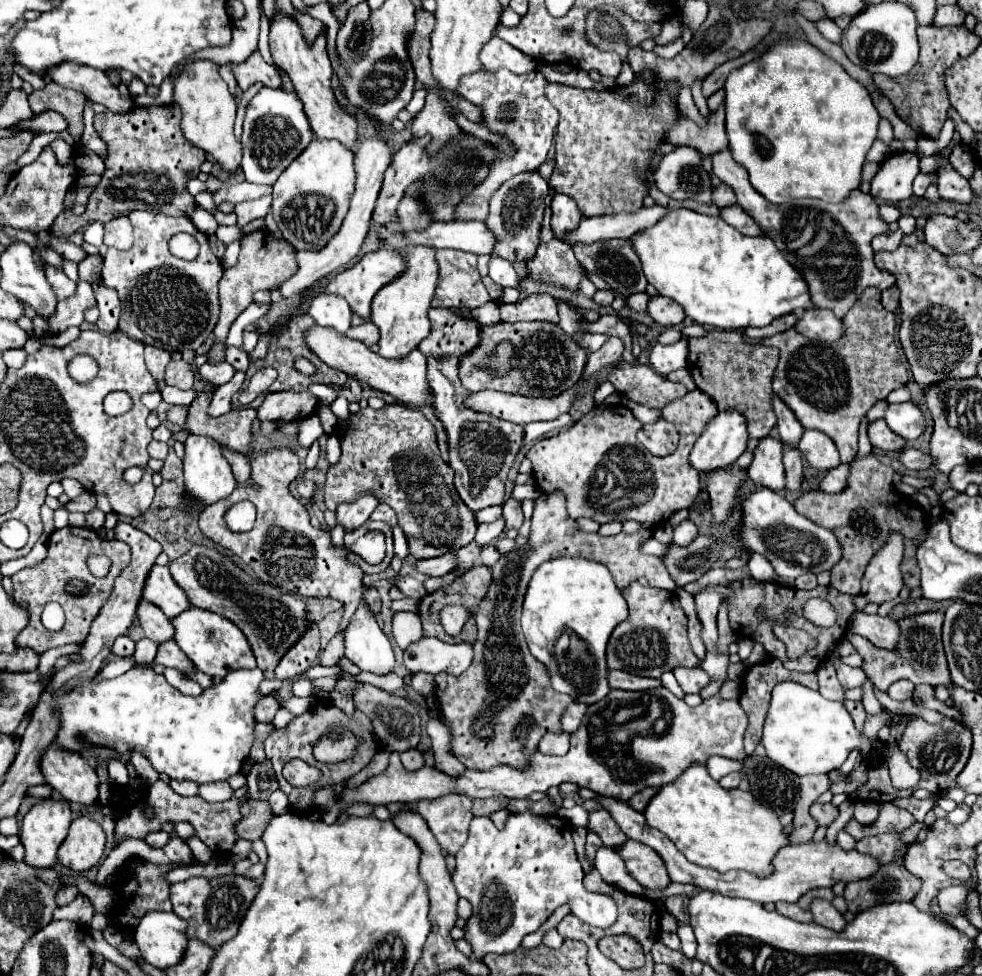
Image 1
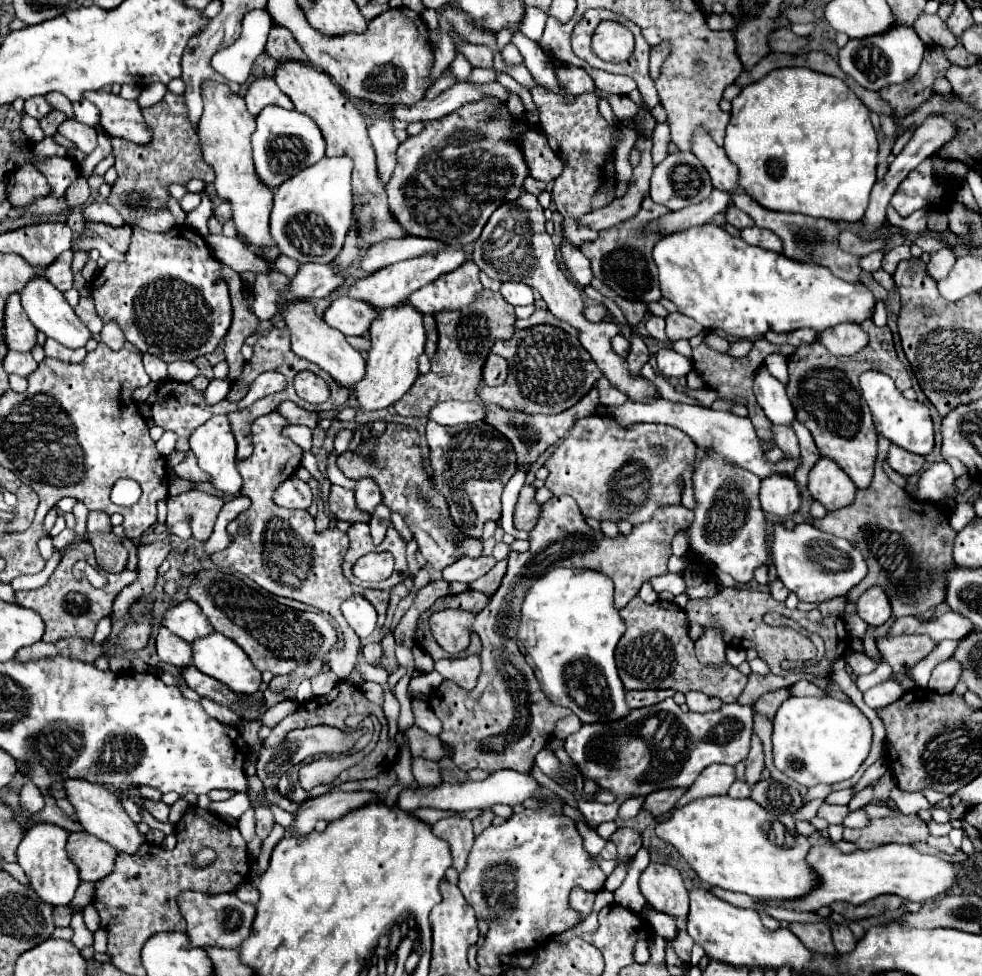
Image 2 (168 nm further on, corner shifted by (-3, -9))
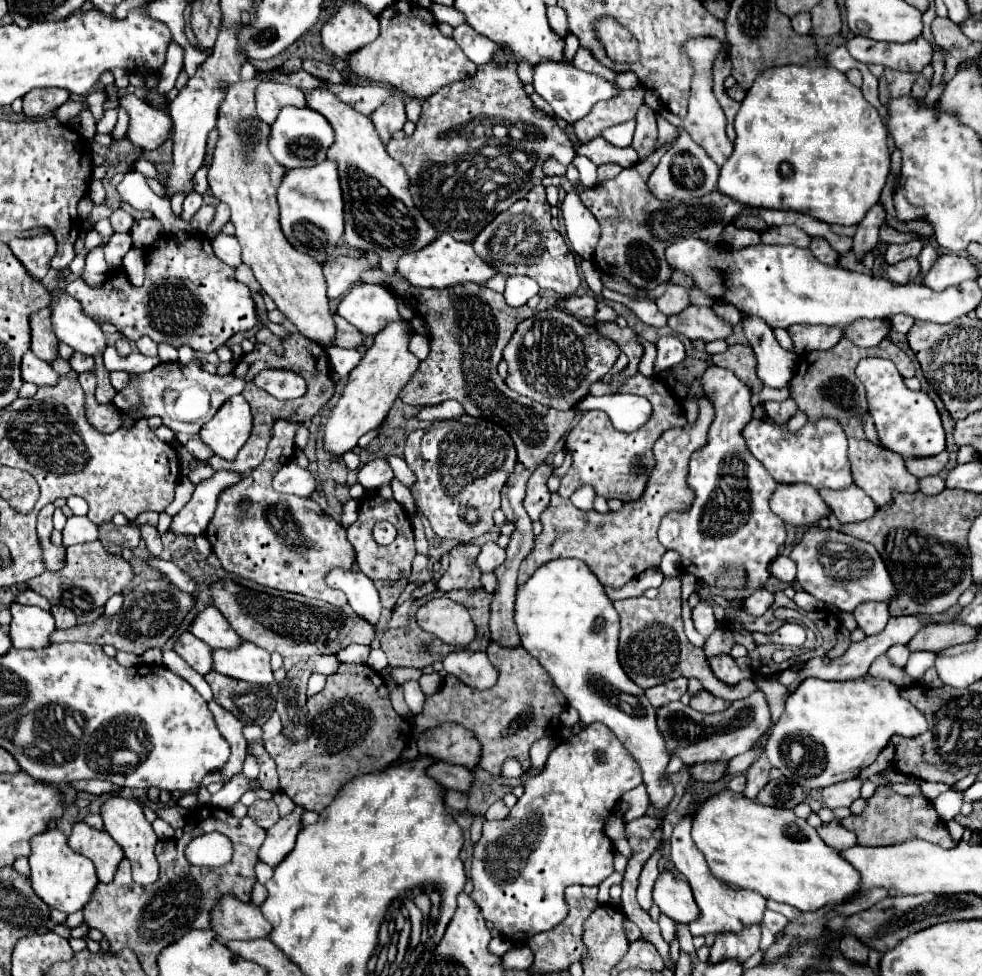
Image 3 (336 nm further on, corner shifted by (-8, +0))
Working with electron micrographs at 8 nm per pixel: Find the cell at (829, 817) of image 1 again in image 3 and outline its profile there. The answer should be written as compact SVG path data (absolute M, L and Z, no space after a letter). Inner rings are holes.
M855 778L855 780L845 780L823 788L823 806L831 810L839 806L851 806L851 802L861 796L861 786L863 786L863 780Z

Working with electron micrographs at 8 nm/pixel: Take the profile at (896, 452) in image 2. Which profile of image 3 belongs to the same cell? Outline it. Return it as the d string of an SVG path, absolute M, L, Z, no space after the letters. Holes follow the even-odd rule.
M943 452L935 458L911 458L911 460L905 460L905 466L907 470L917 476L917 478L925 478L925 476L937 476L945 464L949 460L949 454Z

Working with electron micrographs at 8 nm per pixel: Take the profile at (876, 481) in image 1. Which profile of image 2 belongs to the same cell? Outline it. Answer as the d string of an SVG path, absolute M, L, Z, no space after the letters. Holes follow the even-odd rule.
M878 435L878 457L870 487L858 489L852 505L828 511L822 519L812 519L812 525L850 541L868 563L868 575L848 593L850 603L856 603L868 587L882 585L888 597L896 601L896 609L892 609L894 617L920 617L944 601L942 571L954 563L952 545L956 533L950 529L948 513L942 507L938 509L936 503L916 501L890 481L882 467L888 447L890 441Z

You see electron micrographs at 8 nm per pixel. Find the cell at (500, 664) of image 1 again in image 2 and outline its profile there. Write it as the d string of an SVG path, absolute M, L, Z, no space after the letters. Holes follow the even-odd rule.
M570 495L552 497L542 505L538 523L530 531L530 549L526 553L510 551L508 569L502 577L502 583L480 613L444 609L430 617L430 629L436 641L450 655L458 655L468 647L470 633L478 633L482 639L482 671L478 675L476 687L472 691L464 691L450 681L442 681L428 701L432 711L442 721L440 739L450 749L450 759L458 769L484 769L490 773L498 769L514 769L526 773L532 769L536 753L552 739L556 721L572 713L568 707L550 703L550 699L540 689L534 669L518 647L520 609L526 591L534 585L534 581L546 575L552 567L594 569L614 581L616 609L622 609L638 593L644 581L668 573L666 563L672 555L672 537L678 529L688 527L692 519L694 513L684 505L670 505L654 513L650 523L634 527L630 535L618 535L616 539L610 539L602 531L594 533L588 527Z

